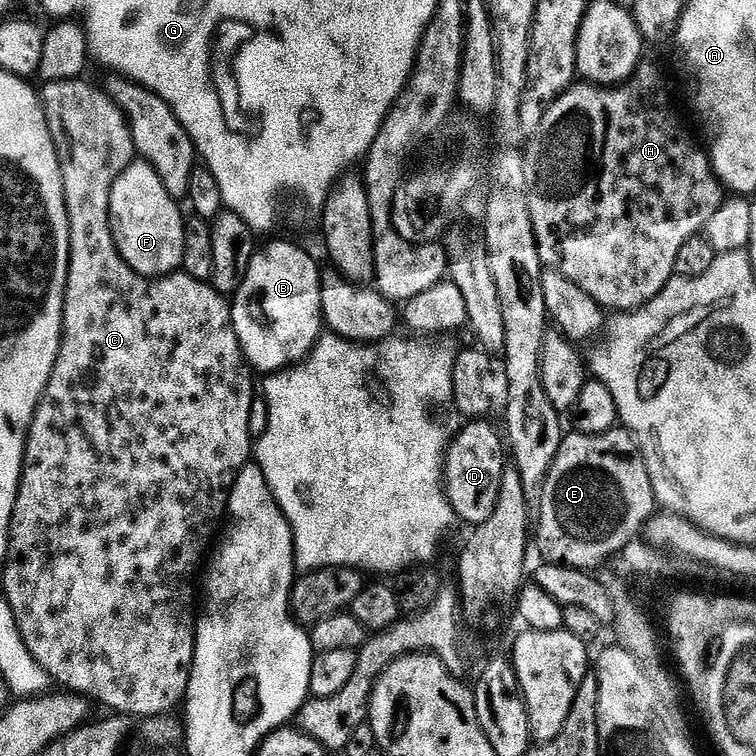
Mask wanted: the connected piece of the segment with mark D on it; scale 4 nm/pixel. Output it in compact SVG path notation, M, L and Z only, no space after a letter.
M473 419L456 436L452 445L447 445L442 460L442 487L448 504L457 517L460 516L468 526L485 524L492 517L496 501L502 492L500 479L506 471L506 448L502 436L492 431L488 422Z

